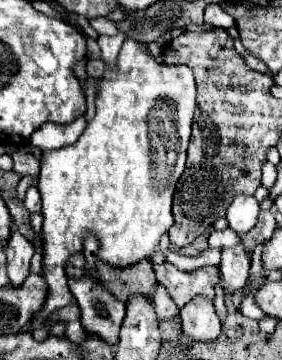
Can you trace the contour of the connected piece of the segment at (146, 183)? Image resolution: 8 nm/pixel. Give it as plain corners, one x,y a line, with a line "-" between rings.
127,38
115,66
111,68
105,64
105,72
99,78
95,106
95,118
87,124
85,132
77,138
75,144
63,146
61,150
45,150
41,158
37,188
43,200
43,276
49,284
49,292
43,310
33,318
33,338
39,342
51,334
63,336
65,328
61,324
45,328
39,322
47,320
53,310
75,304
75,298
69,296
63,268
73,252
83,250
83,238
87,232
99,238
99,258
113,266
131,266
159,250
159,238
173,226
171,200
177,180
185,170
187,144
191,138
193,114
197,110
197,86
189,66
157,62
141,42

